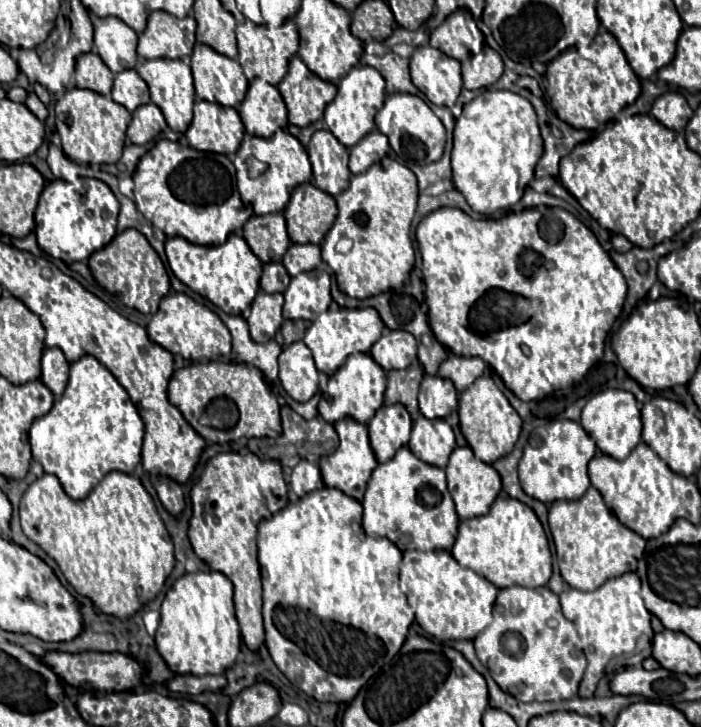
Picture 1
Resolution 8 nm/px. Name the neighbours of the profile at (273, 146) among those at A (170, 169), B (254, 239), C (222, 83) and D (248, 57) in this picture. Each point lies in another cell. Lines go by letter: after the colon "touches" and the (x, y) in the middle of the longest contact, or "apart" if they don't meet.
A: touches (237, 188)
B: touches (267, 213)
C: apart
D: apart

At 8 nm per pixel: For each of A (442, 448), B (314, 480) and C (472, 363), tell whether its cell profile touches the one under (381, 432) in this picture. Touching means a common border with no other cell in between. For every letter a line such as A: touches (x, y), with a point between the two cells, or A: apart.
A: touches (410, 431)
B: apart
C: apart

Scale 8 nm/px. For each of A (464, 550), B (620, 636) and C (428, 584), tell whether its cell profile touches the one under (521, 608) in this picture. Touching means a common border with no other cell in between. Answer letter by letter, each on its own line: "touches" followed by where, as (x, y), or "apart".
A: touches (522, 586)
B: touches (582, 650)
C: touches (491, 616)

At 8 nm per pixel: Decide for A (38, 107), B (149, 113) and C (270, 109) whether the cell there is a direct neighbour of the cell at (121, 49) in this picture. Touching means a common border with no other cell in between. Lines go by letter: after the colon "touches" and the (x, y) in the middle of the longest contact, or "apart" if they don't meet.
A: apart
B: apart
C: apart

